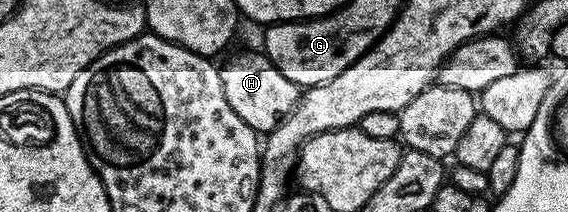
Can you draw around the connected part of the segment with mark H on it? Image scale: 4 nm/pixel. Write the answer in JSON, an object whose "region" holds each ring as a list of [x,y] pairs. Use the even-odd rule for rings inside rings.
{"region":[[[246,51],[235,59],[230,59],[226,64],[221,64],[222,84],[224,85],[224,97],[228,97],[228,105],[253,131],[269,133],[282,124],[292,113],[292,109],[298,104],[300,88],[297,83],[288,81],[280,69],[276,69],[274,62],[265,55],[254,51]]]}

